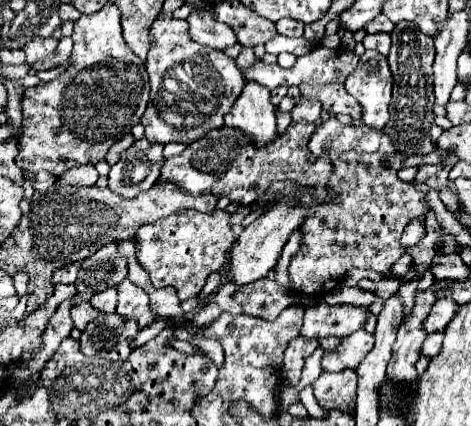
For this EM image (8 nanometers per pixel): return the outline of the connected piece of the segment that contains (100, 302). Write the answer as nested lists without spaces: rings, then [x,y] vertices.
[[[107,288],[107,290],[103,290],[103,292],[93,294],[91,304],[93,304],[97,310],[101,310],[101,312],[113,312],[117,305],[117,290],[115,290],[115,288]]]

